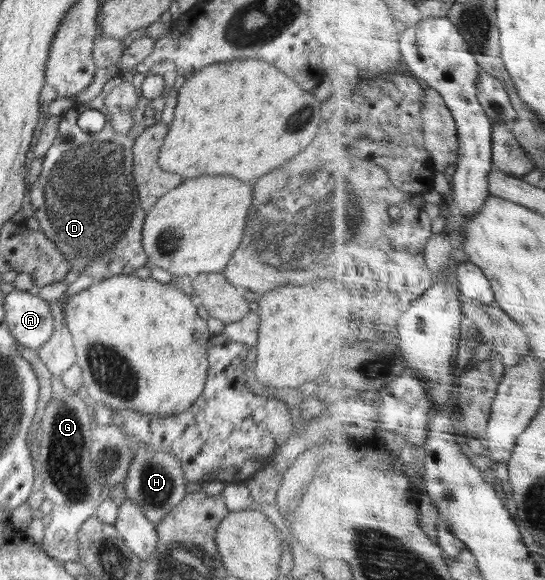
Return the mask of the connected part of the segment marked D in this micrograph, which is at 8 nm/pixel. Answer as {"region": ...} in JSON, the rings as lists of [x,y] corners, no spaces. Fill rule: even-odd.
{"region":[[[162,60],[160,62],[160,65],[155,66],[155,71],[159,73],[162,76],[162,79],[164,79],[164,92],[162,93],[162,96],[158,97],[154,100],[147,100],[144,98],[144,101],[148,101],[148,106],[144,106],[144,110],[140,110],[140,97],[144,97],[142,94],[142,88],[141,84],[144,80],[144,78],[150,73],[135,73],[136,76],[136,93],[138,95],[138,105],[136,105],[135,109],[135,115],[134,115],[134,123],[131,127],[131,130],[126,133],[116,133],[113,130],[112,124],[111,124],[111,115],[109,115],[108,109],[106,109],[106,104],[104,104],[104,100],[106,96],[109,95],[110,91],[114,89],[114,87],[119,86],[121,83],[125,82],[122,79],[122,74],[120,73],[118,76],[111,78],[104,86],[103,91],[98,95],[96,98],[92,99],[92,101],[86,103],[86,104],[76,104],[72,109],[69,111],[64,112],[61,115],[60,123],[57,129],[57,136],[56,139],[52,142],[52,145],[48,148],[48,151],[45,153],[45,156],[43,157],[43,168],[40,174],[37,176],[38,179],[32,183],[30,187],[30,192],[28,193],[29,198],[31,199],[31,205],[34,209],[34,215],[36,219],[40,222],[40,229],[44,232],[44,236],[47,239],[50,239],[54,245],[56,245],[56,248],[58,248],[63,254],[64,257],[71,263],[71,269],[72,271],[79,271],[81,275],[84,275],[84,277],[89,277],[93,281],[100,281],[103,279],[106,279],[107,277],[112,277],[115,275],[130,275],[133,273],[133,269],[136,269],[137,267],[146,266],[147,261],[147,255],[145,254],[144,248],[142,248],[142,228],[144,223],[144,211],[138,211],[138,209],[142,209],[140,207],[140,201],[139,199],[139,193],[133,178],[133,145],[135,142],[135,139],[144,131],[144,129],[147,128],[149,121],[147,121],[142,112],[145,111],[147,107],[152,108],[152,101],[154,101],[154,111],[156,113],[162,112],[162,109],[165,107],[166,103],[166,96],[168,96],[168,93],[171,91],[171,87],[174,85],[176,76],[177,76],[177,67],[168,60]],[[94,109],[96,111],[100,111],[106,115],[106,123],[105,126],[102,128],[102,131],[99,131],[98,133],[88,133],[84,131],[78,124],[77,119],[78,116],[86,110]]]}

